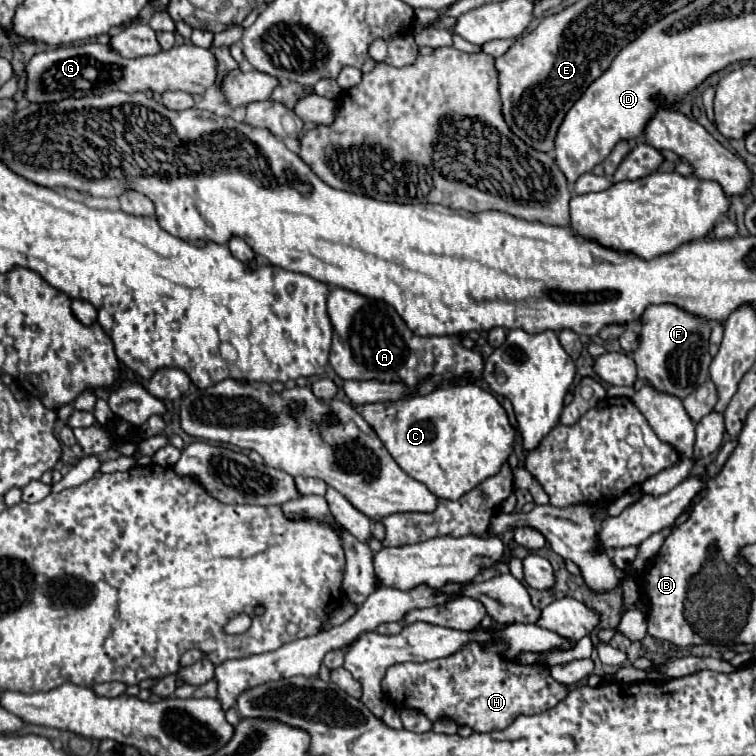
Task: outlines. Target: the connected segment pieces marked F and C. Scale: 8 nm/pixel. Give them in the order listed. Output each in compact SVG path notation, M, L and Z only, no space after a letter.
M673 304L649 306L643 314L639 346L633 354L637 362L637 376L647 380L647 384L657 392L683 400L709 378L709 334L711 326L703 318L695 318Z
M475 384L441 386L425 396L357 404L355 408L371 424L403 472L425 484L439 498L459 500L477 484L497 474L513 452L515 430L503 406L491 392Z

